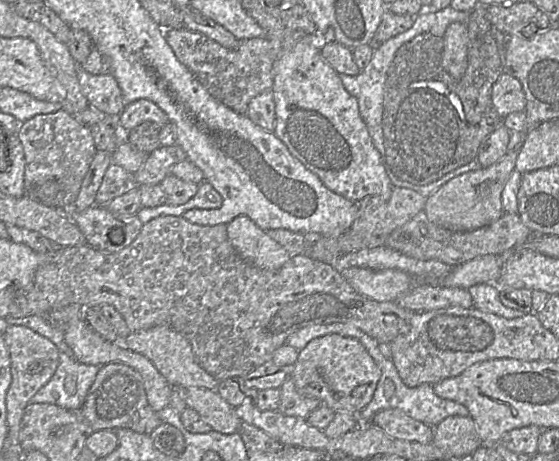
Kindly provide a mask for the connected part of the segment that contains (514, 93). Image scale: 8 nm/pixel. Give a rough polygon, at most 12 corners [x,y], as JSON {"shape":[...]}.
{"shape":[[502,73],[492,102],[502,118],[524,111],[521,82]]}

